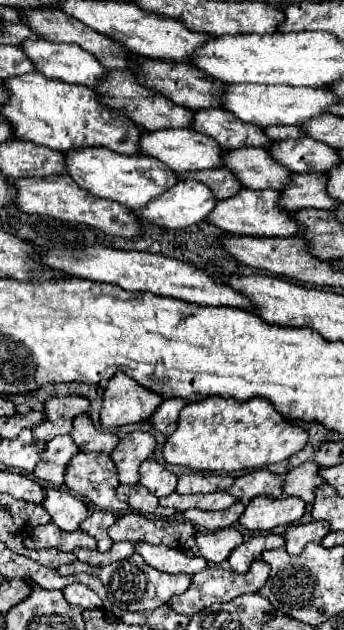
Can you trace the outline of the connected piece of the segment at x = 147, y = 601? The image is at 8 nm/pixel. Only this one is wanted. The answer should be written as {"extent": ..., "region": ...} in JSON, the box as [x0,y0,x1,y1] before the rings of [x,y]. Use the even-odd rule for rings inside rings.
{"extent":[56,554,190,612],"region":[[[132,554],[132,556],[126,558],[126,560],[114,562],[114,564],[108,564],[108,566],[100,566],[100,568],[94,568],[94,566],[90,566],[90,564],[84,564],[84,562],[64,564],[64,566],[60,566],[56,572],[58,572],[60,576],[75,575],[78,574],[78,572],[90,572],[90,574],[98,576],[100,582],[104,584],[106,592],[108,592],[108,600],[110,600],[112,604],[116,604],[118,608],[130,610],[130,612],[156,610],[156,608],[168,604],[172,596],[186,592],[188,586],[190,586],[190,576],[186,576],[186,574],[170,576],[170,574],[158,572],[158,570],[150,568],[150,566],[144,562],[144,558],[142,558],[140,554]]]}

